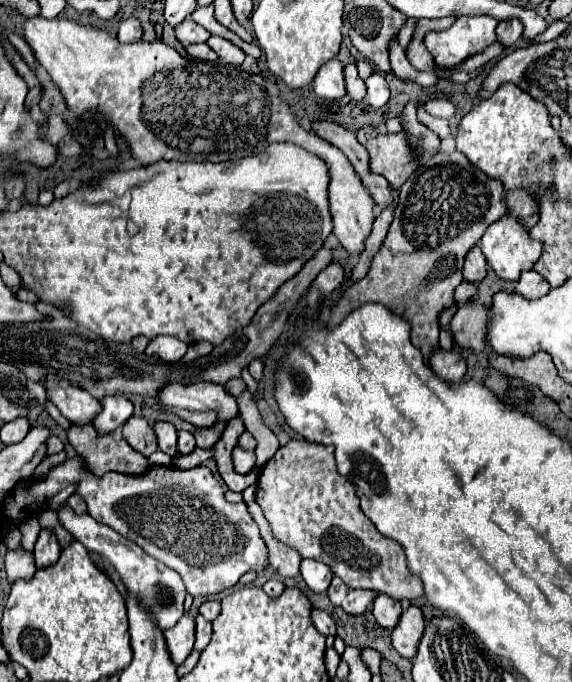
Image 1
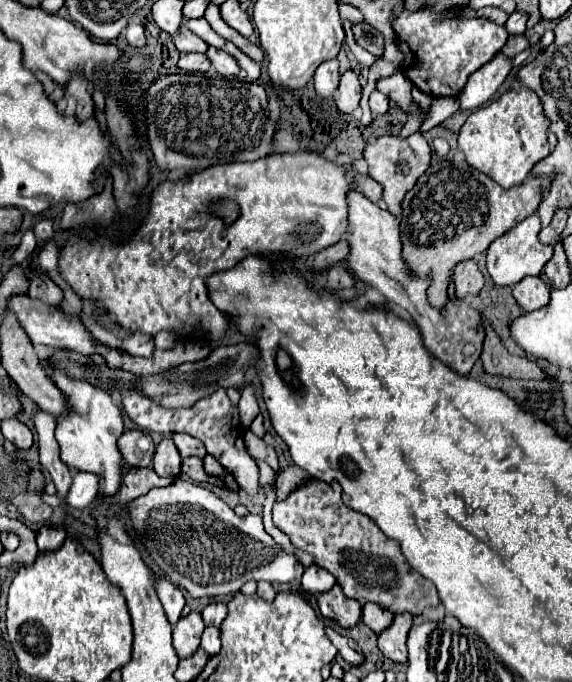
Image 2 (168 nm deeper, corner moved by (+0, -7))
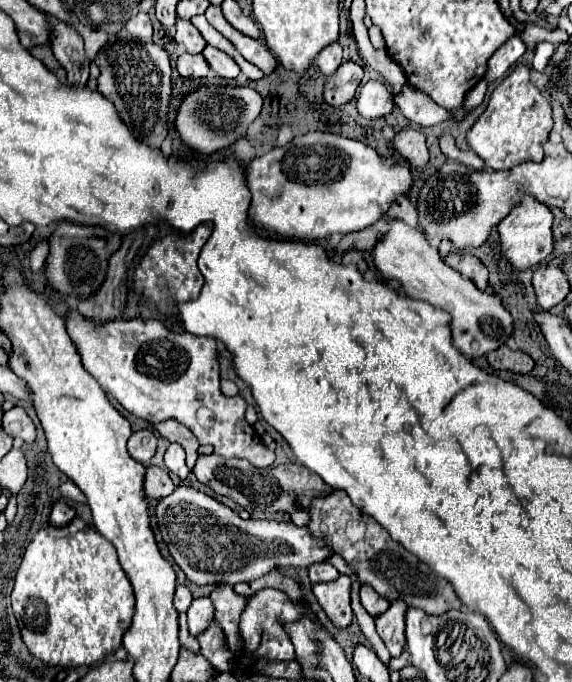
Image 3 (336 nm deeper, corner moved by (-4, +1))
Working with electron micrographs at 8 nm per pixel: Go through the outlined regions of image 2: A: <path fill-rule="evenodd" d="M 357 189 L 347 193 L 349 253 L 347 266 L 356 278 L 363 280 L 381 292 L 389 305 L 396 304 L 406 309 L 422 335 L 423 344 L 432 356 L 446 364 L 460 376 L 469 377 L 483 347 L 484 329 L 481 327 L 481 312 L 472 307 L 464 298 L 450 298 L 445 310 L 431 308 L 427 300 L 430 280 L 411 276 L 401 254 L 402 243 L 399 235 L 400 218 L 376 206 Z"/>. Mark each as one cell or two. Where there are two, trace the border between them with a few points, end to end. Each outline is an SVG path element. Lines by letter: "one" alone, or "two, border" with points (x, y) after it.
A: one

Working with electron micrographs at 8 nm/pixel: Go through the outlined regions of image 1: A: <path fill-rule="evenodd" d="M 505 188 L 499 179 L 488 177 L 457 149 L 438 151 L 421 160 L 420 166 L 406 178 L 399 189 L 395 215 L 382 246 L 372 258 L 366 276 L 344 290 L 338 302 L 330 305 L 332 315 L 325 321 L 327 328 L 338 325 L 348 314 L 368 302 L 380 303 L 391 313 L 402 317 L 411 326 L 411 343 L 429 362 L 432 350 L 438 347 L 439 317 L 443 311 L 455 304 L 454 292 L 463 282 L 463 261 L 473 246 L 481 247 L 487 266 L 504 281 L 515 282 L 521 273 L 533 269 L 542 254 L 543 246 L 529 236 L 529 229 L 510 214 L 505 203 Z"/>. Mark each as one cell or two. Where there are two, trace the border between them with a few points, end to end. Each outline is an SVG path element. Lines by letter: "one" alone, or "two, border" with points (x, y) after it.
A: two, border (507, 211), (504, 216), (492, 222), (485, 229), (479, 244)

